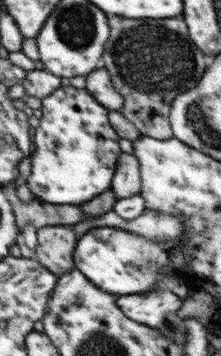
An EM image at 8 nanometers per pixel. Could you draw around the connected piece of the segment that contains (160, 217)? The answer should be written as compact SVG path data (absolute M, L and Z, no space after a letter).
M110 210L108 214L79 222L77 225L72 226L72 230L84 233L89 228L105 226L135 232L159 243L170 240L172 237L181 236L184 218L175 217L168 213L146 210L138 218L126 220L116 214L114 210Z

